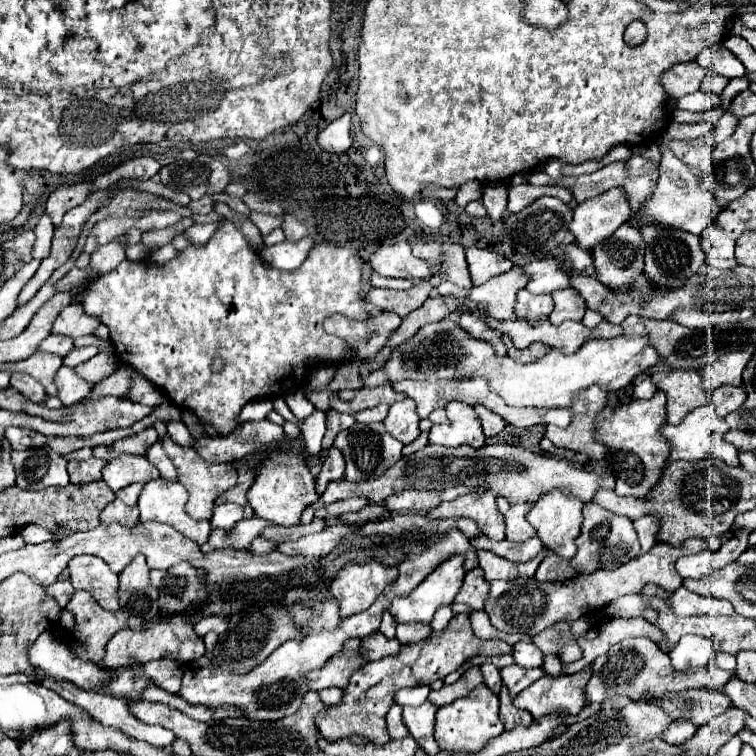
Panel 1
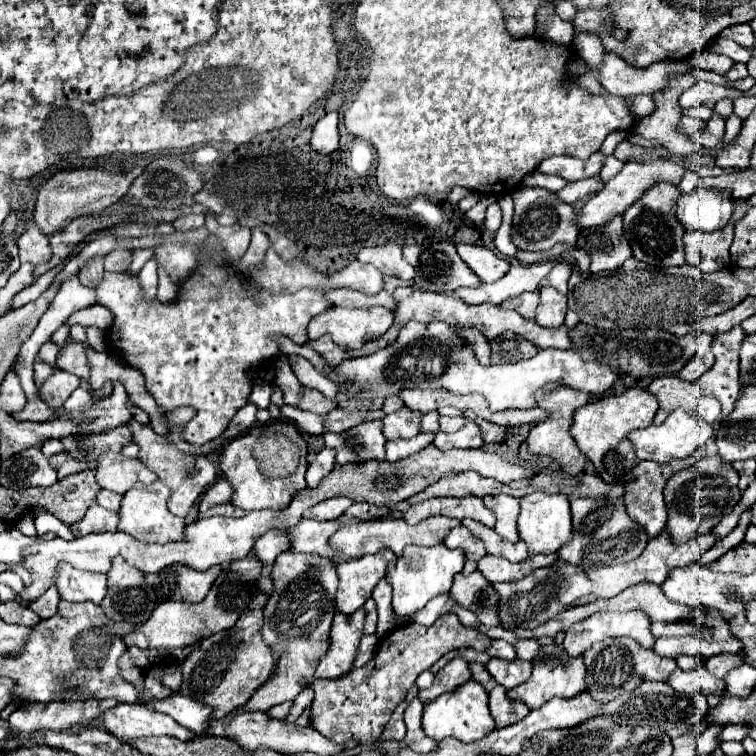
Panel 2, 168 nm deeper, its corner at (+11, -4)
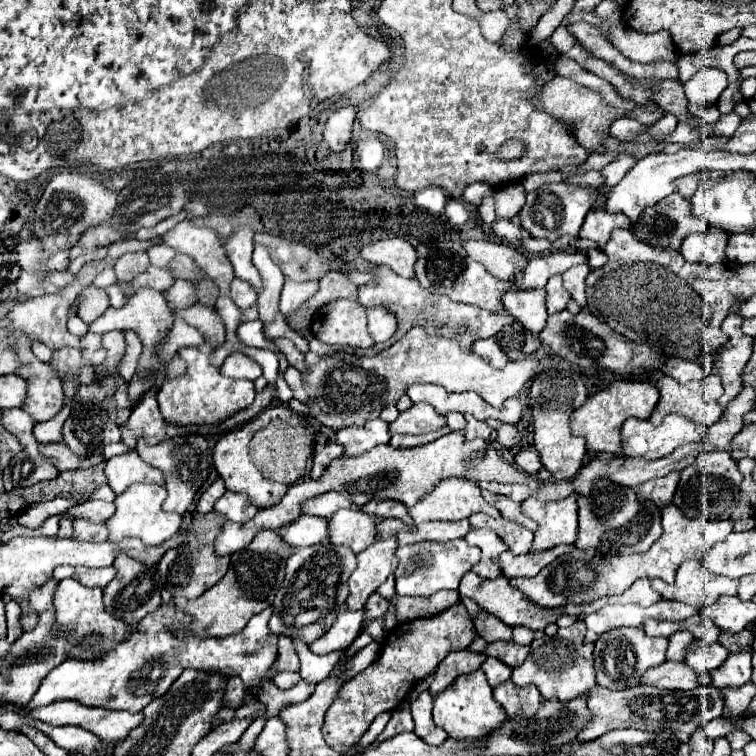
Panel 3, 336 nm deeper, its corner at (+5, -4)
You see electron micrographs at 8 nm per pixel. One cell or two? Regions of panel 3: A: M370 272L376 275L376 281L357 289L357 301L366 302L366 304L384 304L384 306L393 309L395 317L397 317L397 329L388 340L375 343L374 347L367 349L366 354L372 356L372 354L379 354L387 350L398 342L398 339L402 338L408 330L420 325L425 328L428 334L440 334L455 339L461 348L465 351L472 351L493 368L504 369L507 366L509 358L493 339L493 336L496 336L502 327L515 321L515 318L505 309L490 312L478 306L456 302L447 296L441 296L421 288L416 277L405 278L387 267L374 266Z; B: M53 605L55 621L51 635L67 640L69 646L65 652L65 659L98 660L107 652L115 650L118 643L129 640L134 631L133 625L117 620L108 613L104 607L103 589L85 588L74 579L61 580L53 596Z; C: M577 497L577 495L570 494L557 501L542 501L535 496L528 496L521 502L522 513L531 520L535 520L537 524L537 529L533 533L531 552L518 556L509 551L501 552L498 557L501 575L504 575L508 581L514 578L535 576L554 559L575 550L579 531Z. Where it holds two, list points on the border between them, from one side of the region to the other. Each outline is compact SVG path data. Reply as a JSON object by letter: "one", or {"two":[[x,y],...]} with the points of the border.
{"A":{"two":[[492,337],[477,338],[471,344],[471,350]]},"B":"one","C":{"two":[[574,545],[561,543],[549,549],[531,551]]}}

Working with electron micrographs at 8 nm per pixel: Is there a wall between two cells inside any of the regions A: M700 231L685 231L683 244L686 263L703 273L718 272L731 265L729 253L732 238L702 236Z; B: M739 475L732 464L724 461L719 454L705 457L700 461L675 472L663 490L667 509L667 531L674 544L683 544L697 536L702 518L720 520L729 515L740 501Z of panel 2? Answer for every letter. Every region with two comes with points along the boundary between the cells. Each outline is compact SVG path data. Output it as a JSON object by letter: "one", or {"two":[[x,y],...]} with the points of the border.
{"A":"one","B":"one"}

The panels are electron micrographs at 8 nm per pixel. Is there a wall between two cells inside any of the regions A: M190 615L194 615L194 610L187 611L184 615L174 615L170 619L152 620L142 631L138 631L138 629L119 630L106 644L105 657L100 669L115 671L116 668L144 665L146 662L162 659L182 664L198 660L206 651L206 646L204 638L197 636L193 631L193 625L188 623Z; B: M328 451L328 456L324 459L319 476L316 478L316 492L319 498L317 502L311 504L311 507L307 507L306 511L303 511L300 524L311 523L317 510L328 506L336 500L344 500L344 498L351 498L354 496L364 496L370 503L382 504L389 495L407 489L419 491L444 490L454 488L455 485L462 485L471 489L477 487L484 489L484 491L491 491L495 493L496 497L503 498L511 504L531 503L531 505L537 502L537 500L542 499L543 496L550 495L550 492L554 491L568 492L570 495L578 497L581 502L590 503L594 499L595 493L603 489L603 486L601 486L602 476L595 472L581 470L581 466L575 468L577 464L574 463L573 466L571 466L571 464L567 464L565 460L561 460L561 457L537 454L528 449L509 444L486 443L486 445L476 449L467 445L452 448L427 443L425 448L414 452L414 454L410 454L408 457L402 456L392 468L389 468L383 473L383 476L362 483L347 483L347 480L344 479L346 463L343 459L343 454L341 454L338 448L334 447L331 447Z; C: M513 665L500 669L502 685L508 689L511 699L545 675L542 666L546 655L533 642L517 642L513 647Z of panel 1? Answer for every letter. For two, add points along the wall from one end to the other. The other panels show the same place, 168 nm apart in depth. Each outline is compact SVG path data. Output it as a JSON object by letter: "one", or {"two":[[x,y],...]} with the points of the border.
{"A":"one","B":{"two":[[343,479],[332,481],[319,495]]},"C":{"two":[[514,663],[521,667],[541,668]]}}

